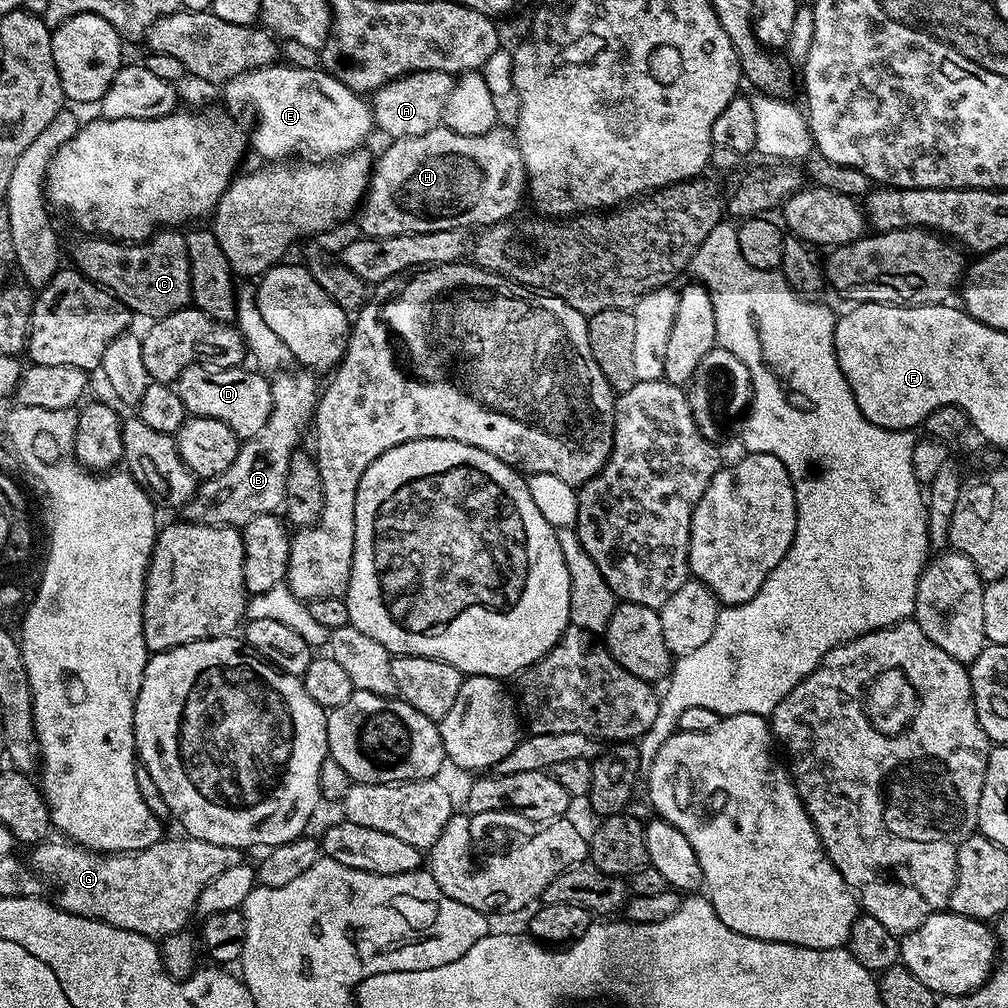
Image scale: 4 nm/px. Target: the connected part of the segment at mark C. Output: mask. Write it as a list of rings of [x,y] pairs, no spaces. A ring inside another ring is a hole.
[[[160,230],[139,242],[121,242],[88,234],[73,246],[71,263],[87,280],[101,284],[127,304],[129,312],[137,317],[169,316],[174,310],[189,307],[192,298],[190,258],[184,238],[185,233],[180,230]]]

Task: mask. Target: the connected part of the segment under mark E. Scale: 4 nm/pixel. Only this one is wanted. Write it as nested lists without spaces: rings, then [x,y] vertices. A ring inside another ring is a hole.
[[[277,62],[268,68],[247,72],[223,85],[224,100],[230,107],[252,107],[256,111],[256,129],[250,132],[251,147],[256,147],[257,154],[265,156],[263,159],[268,162],[283,161],[288,155],[296,158],[299,152],[304,155],[301,157],[321,161],[357,151],[363,145],[360,143],[374,132],[369,101],[361,93],[351,92],[345,84],[338,82],[338,78],[319,66],[295,68],[284,63]]]

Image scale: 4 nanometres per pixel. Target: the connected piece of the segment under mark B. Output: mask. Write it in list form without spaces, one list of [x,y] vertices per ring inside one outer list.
[[[308,370],[281,371],[271,377],[272,409],[266,426],[257,436],[241,443],[238,454],[222,474],[207,477],[197,487],[190,502],[182,509],[183,519],[190,524],[206,526],[243,526],[258,514],[273,514],[284,503],[286,470],[290,458],[301,447],[300,431],[309,427],[318,399],[317,377]]]

